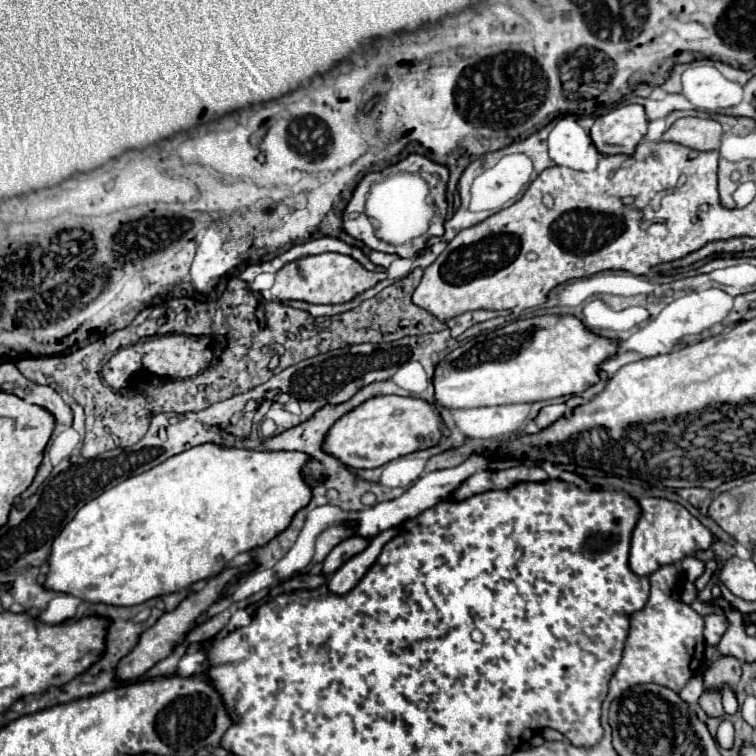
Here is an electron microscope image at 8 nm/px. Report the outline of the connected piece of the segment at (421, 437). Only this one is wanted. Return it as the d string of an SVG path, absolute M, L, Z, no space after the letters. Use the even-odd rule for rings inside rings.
M384 395L376 399L368 399L352 413L344 415L336 425L328 431L324 441L324 451L340 459L344 465L352 469L374 469L382 467L398 457L410 455L414 451L430 449L438 445L446 437L446 425L438 411L432 405L418 397L400 397L400 395ZM350 457L362 457L366 461L350 461Z

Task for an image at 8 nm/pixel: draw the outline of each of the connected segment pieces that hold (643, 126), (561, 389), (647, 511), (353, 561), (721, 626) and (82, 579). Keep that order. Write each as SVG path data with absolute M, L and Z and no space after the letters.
M622 105L596 119L590 137L602 155L634 155L646 135L648 119L642 105Z
M574 315L518 319L496 331L468 339L458 349L448 353L434 373L436 401L448 409L470 409L535 402L543 402L544 407L551 405L550 400L554 397L562 395L568 398L570 395L595 397L609 379L598 367L616 353L616 339L592 333Z
M638 499L638 501L642 507L642 519L634 529L634 539L630 549L630 569L636 575L648 577L664 565L680 563L682 559L698 551L710 549L714 541L712 533L694 515L690 515L686 507L668 499Z
M398 527L388 529L388 531L380 533L380 535L376 535L374 539L370 539L368 547L366 547L362 553L350 557L350 559L328 579L328 583L326 583L328 589L330 589L332 593L336 593L336 595L346 595L350 589L354 589L354 585L364 577L364 573L372 567L372 563L374 563L376 557L380 555L384 543L388 543L396 533L398 533Z
M710 613L706 615L706 629L704 629L704 639L708 645L716 645L722 637L722 633L728 629L728 619L724 613L716 615L716 613Z
M204 443L204 445L184 451L180 455L174 455L174 457L166 459L164 463L160 463L158 467L152 467L150 471L146 471L142 475L134 475L134 477L118 483L110 491L104 491L100 497L92 499L90 503L86 503L76 513L76 517L64 527L64 531L54 539L54 547L50 553L50 571L48 571L48 579L44 585L46 585L46 589L68 593L82 601L90 601L90 603L100 601L106 605L130 607L130 605L144 603L146 599L164 597L164 595L188 589L192 583L196 583L200 579L214 577L214 575L222 573L226 563L232 561L236 555L246 553L256 547L264 547L276 535L286 531L288 525L292 523L294 515L312 501L312 487L304 479L304 467L308 461L310 461L310 457L300 451L258 451L258 449L244 449L244 447L222 447L216 443Z

